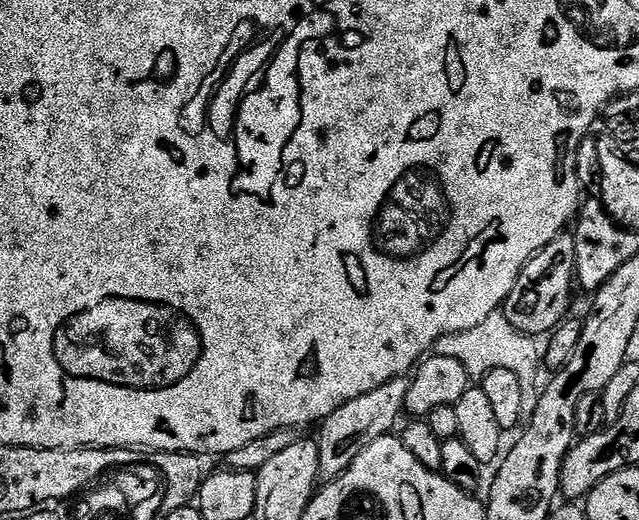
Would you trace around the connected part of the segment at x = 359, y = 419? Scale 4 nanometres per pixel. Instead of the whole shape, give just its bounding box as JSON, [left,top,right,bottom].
[317,376,411,482]

